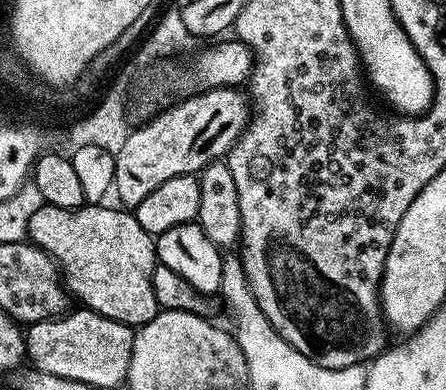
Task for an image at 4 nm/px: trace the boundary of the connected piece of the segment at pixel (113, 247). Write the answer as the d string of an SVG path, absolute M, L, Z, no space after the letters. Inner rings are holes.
M45 204L30 217L27 239L41 248L47 256L56 261L60 269L62 283L73 297L81 300L89 312L97 312L111 320L129 326L139 326L150 322L161 311L154 298L152 275L158 263L156 242L153 233L142 230L131 211L116 208L59 208Z

